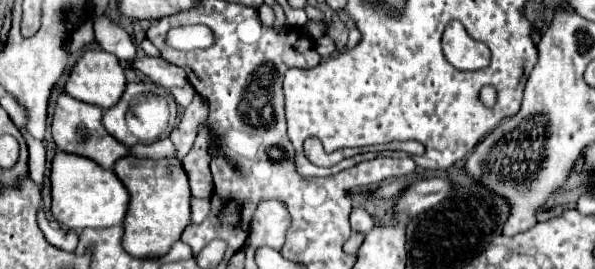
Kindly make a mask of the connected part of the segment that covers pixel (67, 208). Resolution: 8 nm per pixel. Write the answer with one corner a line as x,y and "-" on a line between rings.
57,151
51,163
49,181
51,181
51,215
67,229
81,231
87,227
99,229
123,223
129,193
111,169
103,169
91,159
81,159
81,155

